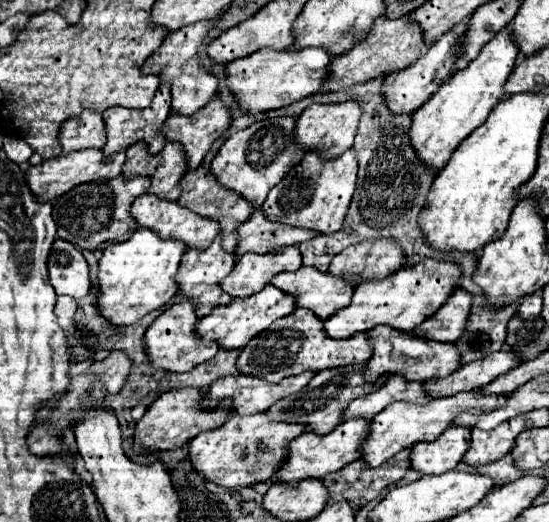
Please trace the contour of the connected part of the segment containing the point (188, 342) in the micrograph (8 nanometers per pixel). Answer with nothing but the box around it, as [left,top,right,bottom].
[144,297,218,373]

